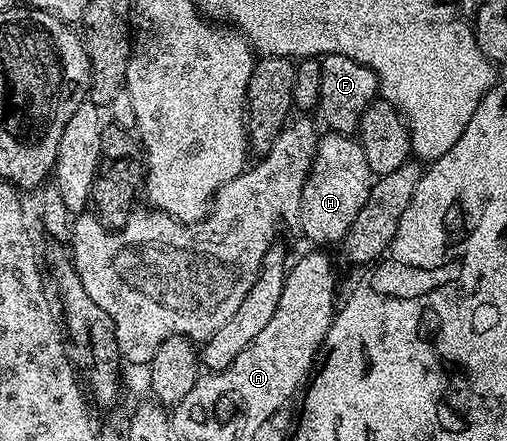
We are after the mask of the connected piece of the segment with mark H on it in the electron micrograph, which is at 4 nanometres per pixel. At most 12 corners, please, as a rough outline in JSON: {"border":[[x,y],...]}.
{"border":[[322,132],[299,222],[344,242],[375,174],[356,136]]}

